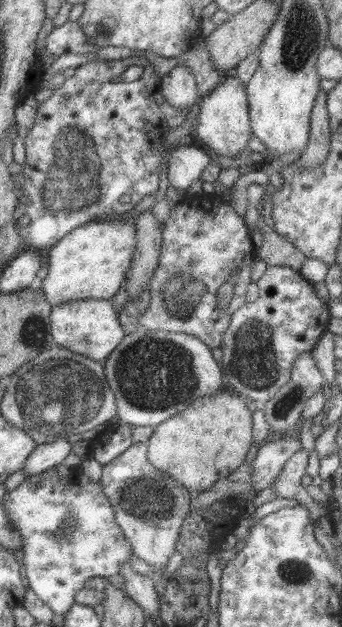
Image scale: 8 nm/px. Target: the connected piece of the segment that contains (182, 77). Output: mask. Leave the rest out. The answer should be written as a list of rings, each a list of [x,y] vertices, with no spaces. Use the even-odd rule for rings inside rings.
[[[178,66],[164,77],[164,93],[174,107],[186,111],[198,101],[198,84],[189,67]]]

